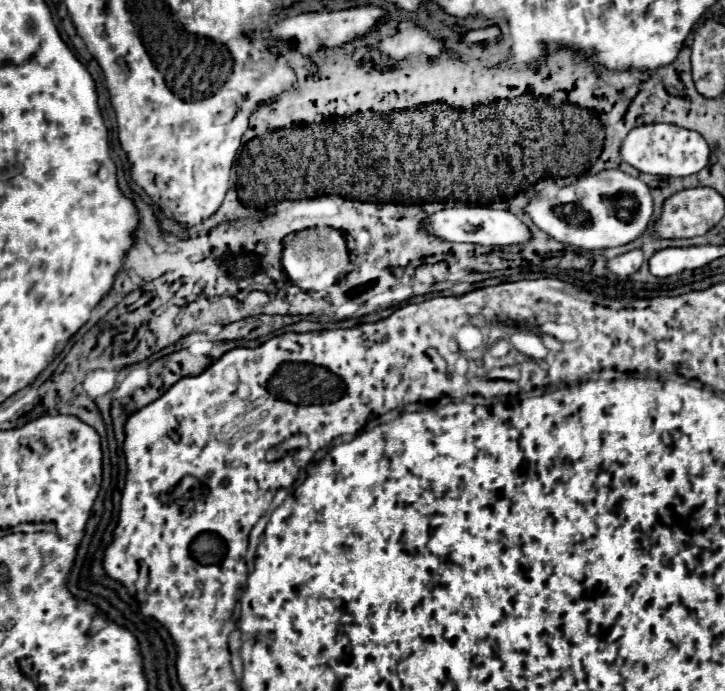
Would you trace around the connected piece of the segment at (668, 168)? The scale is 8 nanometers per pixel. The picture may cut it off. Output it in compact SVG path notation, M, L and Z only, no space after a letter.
M652 123L632 128L620 146L620 156L624 162L634 166L638 172L656 176L696 174L708 164L708 154L708 144L698 132L686 132L680 126L666 123Z

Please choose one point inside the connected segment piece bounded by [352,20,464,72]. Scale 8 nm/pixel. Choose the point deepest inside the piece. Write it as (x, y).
(410, 39)

